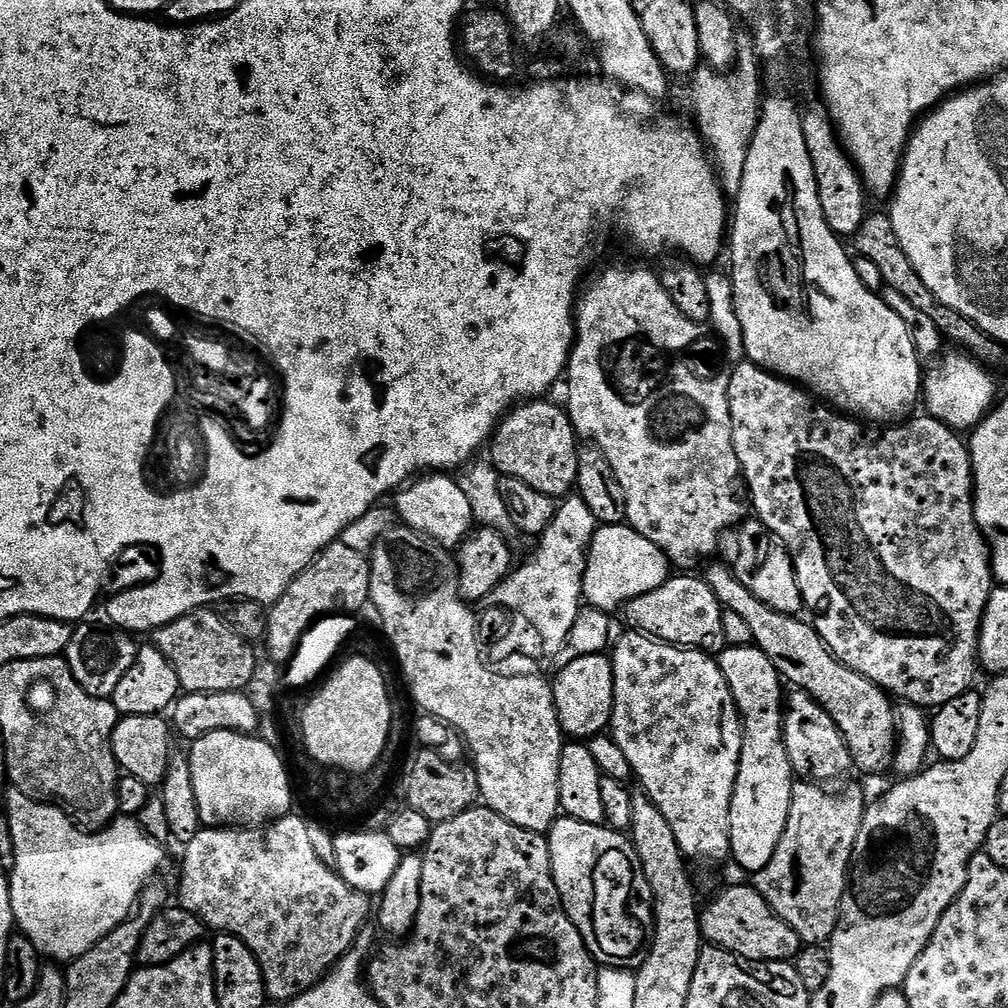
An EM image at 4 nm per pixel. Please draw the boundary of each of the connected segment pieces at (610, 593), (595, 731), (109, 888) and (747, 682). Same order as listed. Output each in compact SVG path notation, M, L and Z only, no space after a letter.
M627 523L597 527L590 545L588 565L584 571L584 600L607 614L623 609L631 600L650 590L658 590L670 578L668 556L654 546L650 538L642 538Z
M588 654L574 658L563 665L556 680L551 681L554 706L558 714L560 731L565 737L587 742L599 736L612 723L614 710L614 670L612 661L604 654Z
M15 790L8 794L6 815L10 834L14 834L14 866L8 885L15 927L34 942L41 957L48 959L49 956L52 962L74 961L133 915L141 892L164 860L165 845L146 835L135 818L117 818L107 828L85 830L73 824L57 805L40 804Z
M755 646L747 648L725 647L724 651L719 653L718 663L732 691L732 697L740 712L740 722L744 730L744 745L740 755L738 778L734 786L734 798L730 802L731 859L737 860L749 874L755 874L764 869L766 862L770 862L770 858L774 858L774 850L778 850L778 842L786 830L786 822L790 814L794 773L784 745L786 688L774 662L770 662L770 658L766 658L762 649Z

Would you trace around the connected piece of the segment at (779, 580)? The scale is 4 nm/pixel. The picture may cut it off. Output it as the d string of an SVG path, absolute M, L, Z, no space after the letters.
M759 518L751 519L745 519L735 533L737 534L736 564L734 563L736 580L742 582L742 586L746 586L746 590L750 590L754 598L758 598L758 602L766 602L770 610L778 610L787 616L799 617L805 611L805 606L802 590L798 590L794 562L779 538Z

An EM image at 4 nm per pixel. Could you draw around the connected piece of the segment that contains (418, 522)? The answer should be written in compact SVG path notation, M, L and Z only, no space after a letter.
M424 474L413 479L407 486L395 493L394 512L399 523L415 532L423 532L434 542L449 550L459 549L474 528L470 502L462 494L459 479L452 480L448 474Z

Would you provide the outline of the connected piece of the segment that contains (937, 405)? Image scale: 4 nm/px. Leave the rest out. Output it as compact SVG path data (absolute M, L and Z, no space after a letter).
M951 350L943 353L944 360L936 358L931 361L932 369L922 376L922 404L925 404L927 415L940 420L953 430L971 430L992 411L997 403L996 380L981 361L973 360L963 350Z

